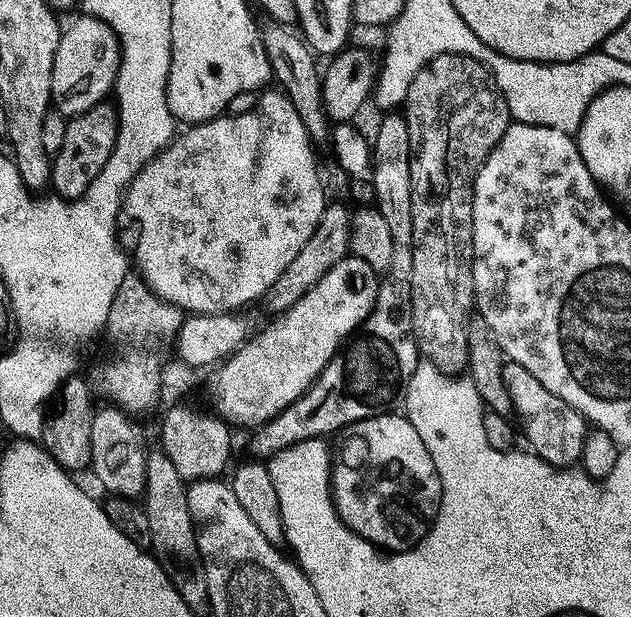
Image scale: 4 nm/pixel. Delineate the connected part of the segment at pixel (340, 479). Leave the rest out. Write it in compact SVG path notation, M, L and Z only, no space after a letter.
M404 414L358 422L344 438L332 470L332 498L342 522L385 553L409 552L426 538L442 502L442 482L428 444Z

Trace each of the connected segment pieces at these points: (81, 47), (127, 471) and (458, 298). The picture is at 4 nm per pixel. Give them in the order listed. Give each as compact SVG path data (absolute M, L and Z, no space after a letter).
M87 14L81 17L63 31L55 54L52 102L55 111L67 120L86 115L111 97L123 56L120 40L108 24Z
M104 406L97 411L91 427L91 449L93 460L90 467L91 474L96 475L96 480L109 493L109 497L120 497L124 500L139 501L146 490L146 466L150 455L149 449L144 449L144 440L140 437L138 429L132 425L133 417L115 406Z
M443 56L442 58L434 58L434 62L426 65L418 74L418 78L414 78L414 82L408 91L406 119L410 126L410 142L412 143L412 193L414 194L412 321L414 322L416 344L420 348L421 357L427 363L438 366L438 370L442 370L447 376L458 376L468 372L468 330L476 308L476 287L474 286L474 274L472 273L472 239L474 238L472 203L474 202L476 179L482 170L482 166L488 160L488 156L498 146L498 142L502 142L506 130L512 127L514 121L510 114L510 106L504 95L500 93L500 87L496 85L491 72L485 64L479 64L478 61L469 56Z

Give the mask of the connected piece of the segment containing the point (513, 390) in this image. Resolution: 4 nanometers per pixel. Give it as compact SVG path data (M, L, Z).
M505 363L504 377L506 390L510 390L510 398L514 402L514 413L520 416L519 427L532 443L531 451L555 468L576 468L584 456L590 433L590 425L581 412L562 402L558 394L550 394L550 390L546 390L546 386L526 370L526 366Z

